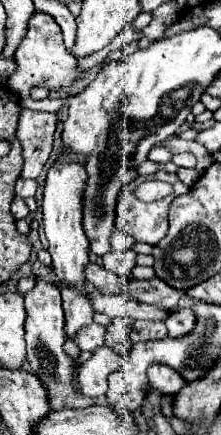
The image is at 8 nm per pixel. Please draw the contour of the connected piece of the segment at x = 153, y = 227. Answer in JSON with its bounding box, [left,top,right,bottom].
[117,186,171,246]

